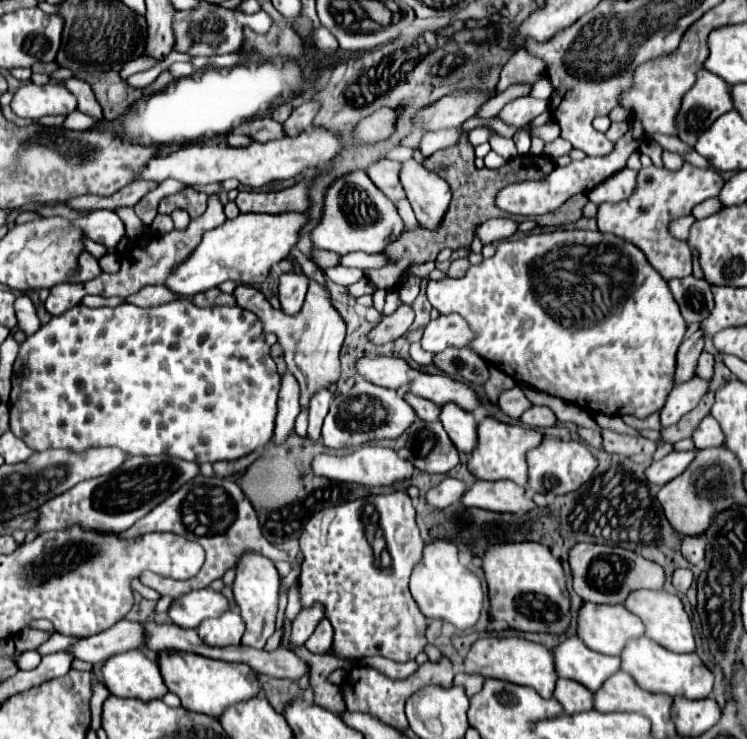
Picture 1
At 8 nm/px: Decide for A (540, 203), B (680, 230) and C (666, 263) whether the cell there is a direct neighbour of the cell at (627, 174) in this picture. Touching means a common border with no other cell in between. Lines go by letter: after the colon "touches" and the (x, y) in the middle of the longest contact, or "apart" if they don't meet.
A: touches (606, 179)
B: apart
C: touches (626, 198)

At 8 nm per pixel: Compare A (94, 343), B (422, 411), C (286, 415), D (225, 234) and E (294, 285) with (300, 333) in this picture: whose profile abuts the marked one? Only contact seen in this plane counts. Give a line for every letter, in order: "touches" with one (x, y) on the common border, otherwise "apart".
A: touches (254, 315)
B: apart
C: touches (299, 388)
D: touches (245, 284)
E: touches (302, 304)

